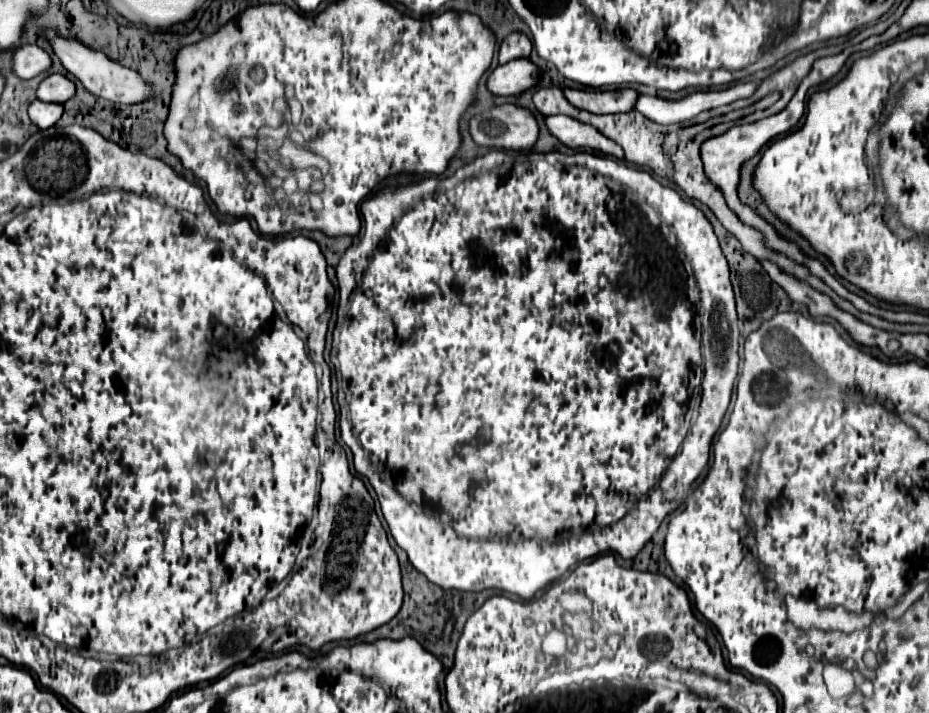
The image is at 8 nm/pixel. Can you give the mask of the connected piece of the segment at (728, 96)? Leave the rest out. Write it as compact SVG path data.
M746 82L746 84L736 84L736 86L730 86L724 90L698 90L680 100L664 100L658 96L640 96L636 102L636 110L640 114L644 114L646 118L650 118L652 122L666 126L666 124L690 120L704 110L730 104L738 98L752 96L754 90L756 90L756 84Z

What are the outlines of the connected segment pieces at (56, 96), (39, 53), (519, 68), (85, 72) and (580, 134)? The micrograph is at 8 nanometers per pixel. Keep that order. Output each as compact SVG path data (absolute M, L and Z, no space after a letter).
M50 74L38 86L38 98L44 100L44 102L60 102L60 104L64 104L74 94L76 94L76 84L70 78L66 78L64 74Z
M20 46L14 52L14 72L20 78L34 78L52 66L52 56L38 46Z
M518 58L498 66L488 78L488 88L496 96L520 96L522 92L536 86L538 78L540 68L528 58Z
M52 30L46 32L48 40L52 42L52 48L54 48L54 54L62 60L64 68L74 74L88 92L100 96L100 98L106 98L114 104L134 104L134 102L142 102L150 96L154 96L152 88L140 78L140 74L136 76L134 70L128 70L124 66L120 66L118 62L112 62L104 52L94 52L78 42L68 42L64 38L60 38L58 34L54 34Z
M548 116L546 126L568 148L590 148L624 160L624 150L590 124L582 124L570 116Z

